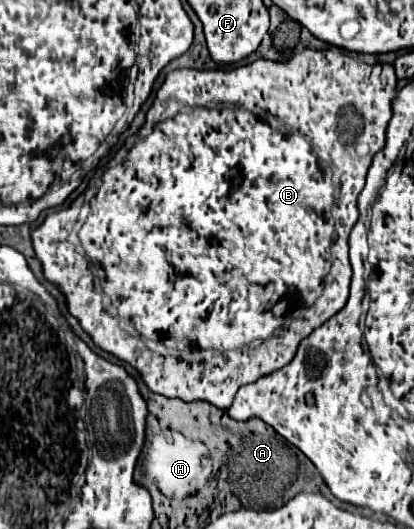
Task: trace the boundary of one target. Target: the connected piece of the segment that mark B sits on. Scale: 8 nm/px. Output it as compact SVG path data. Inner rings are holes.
M303 50L287 62L255 60L253 64L239 66L233 70L185 68L169 72L163 86L157 90L157 98L146 115L148 127L155 126L153 132L145 130L146 134L141 135L139 131L131 139L131 142L137 143L139 136L139 144L135 144L133 148L121 147L109 160L109 164L97 170L86 190L71 204L71 208L49 214L45 222L31 234L33 248L43 264L45 278L49 282L55 282L65 292L69 312L81 322L81 328L93 338L93 342L105 352L111 352L113 356L137 368L145 384L153 392L163 394L167 398L181 398L187 402L207 400L209 404L227 410L239 386L249 384L251 380L257 380L285 366L295 356L297 344L313 328L321 326L329 316L333 316L337 310L345 306L352 277L348 238L353 224L357 222L357 196L363 190L365 174L371 166L373 154L385 146L385 128L391 118L391 98L395 98L395 84L397 76L393 64L369 66L337 50ZM84 204L91 206L91 212L89 211L85 224L79 224L79 213ZM73 228L77 234L79 232L76 243L69 239L69 236L73 235ZM124 318L131 318L131 324L137 330L137 334L131 334L122 326ZM139 334L149 340L159 340L169 348L177 348L179 356L165 356L153 352Z

